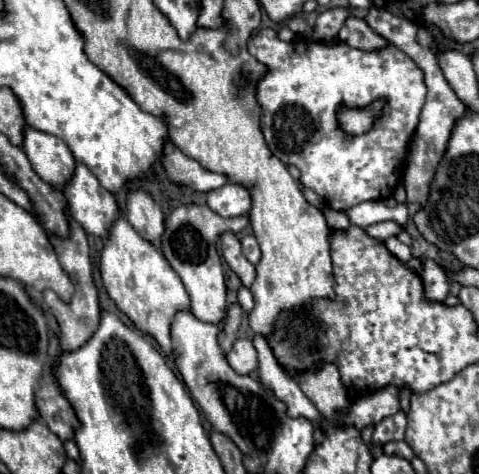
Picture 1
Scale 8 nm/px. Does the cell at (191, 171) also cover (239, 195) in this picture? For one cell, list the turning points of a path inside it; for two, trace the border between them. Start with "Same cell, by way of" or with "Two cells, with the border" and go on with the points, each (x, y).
Two cells, with the border (207, 193), (209, 193), (211, 190), (221, 188), (221, 186), (228, 184), (230, 181)

